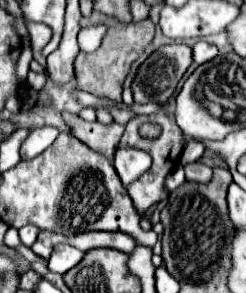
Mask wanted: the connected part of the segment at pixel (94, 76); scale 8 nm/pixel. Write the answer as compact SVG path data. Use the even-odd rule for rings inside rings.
M83 17L81 19L81 29L89 27L89 25L107 25L107 33L101 41L101 47L93 53L83 53L79 51L77 59L75 59L75 79L77 79L77 89L81 91L89 91L97 97L107 97L107 99L115 99L121 101L121 91L123 91L123 81L131 71L133 61L137 61L137 57L145 51L145 47L153 41L155 37L155 23L147 17L145 21L137 21L137 23L119 23L111 17Z

